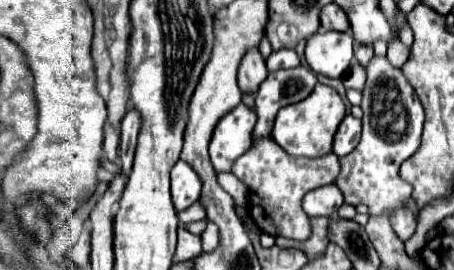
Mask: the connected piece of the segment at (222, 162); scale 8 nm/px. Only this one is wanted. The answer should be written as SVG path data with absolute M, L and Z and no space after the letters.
M239 103L233 111L219 119L209 143L211 163L217 173L229 171L231 161L241 157L251 147L255 121L255 111L245 103Z

